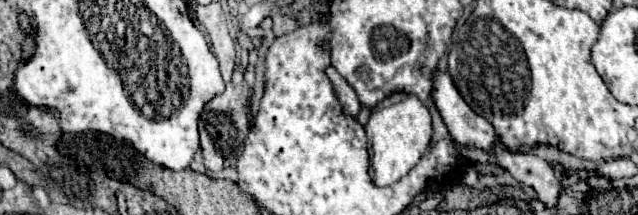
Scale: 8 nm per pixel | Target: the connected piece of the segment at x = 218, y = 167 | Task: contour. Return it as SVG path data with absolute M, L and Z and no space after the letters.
M234 71L230 85L222 95L216 95L200 115L200 147L202 161L210 171L222 171L226 167L236 167L238 157L244 151L244 139L250 129L250 105L248 105L248 85L240 71Z

